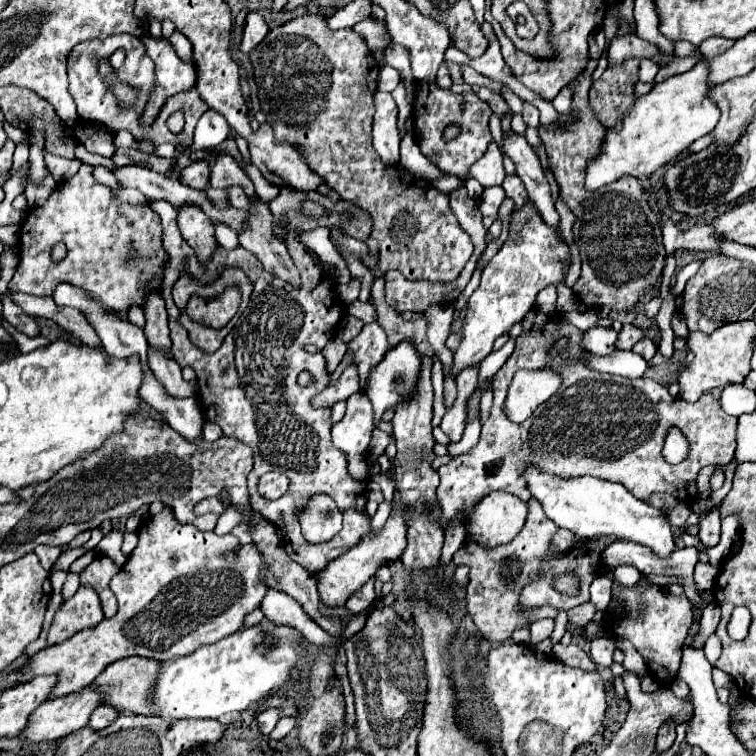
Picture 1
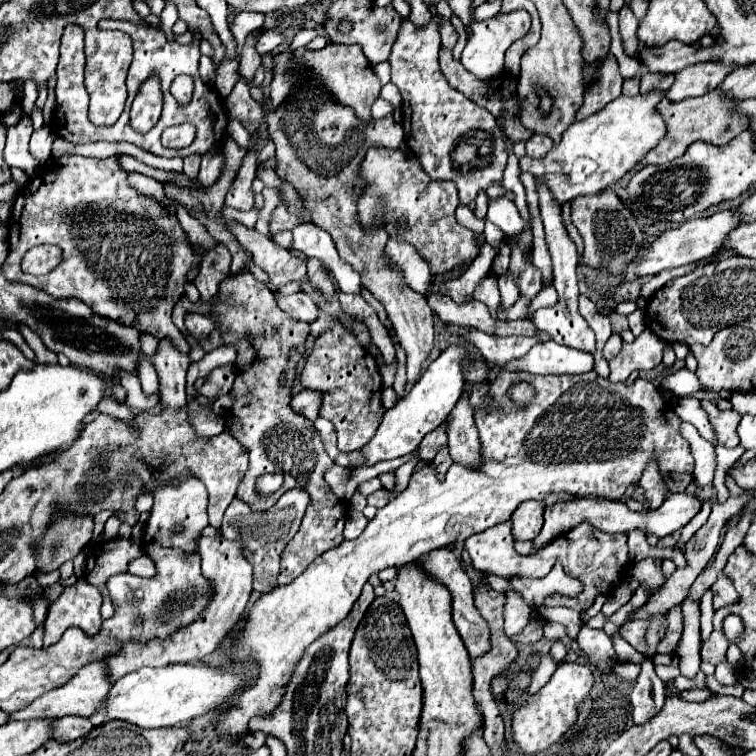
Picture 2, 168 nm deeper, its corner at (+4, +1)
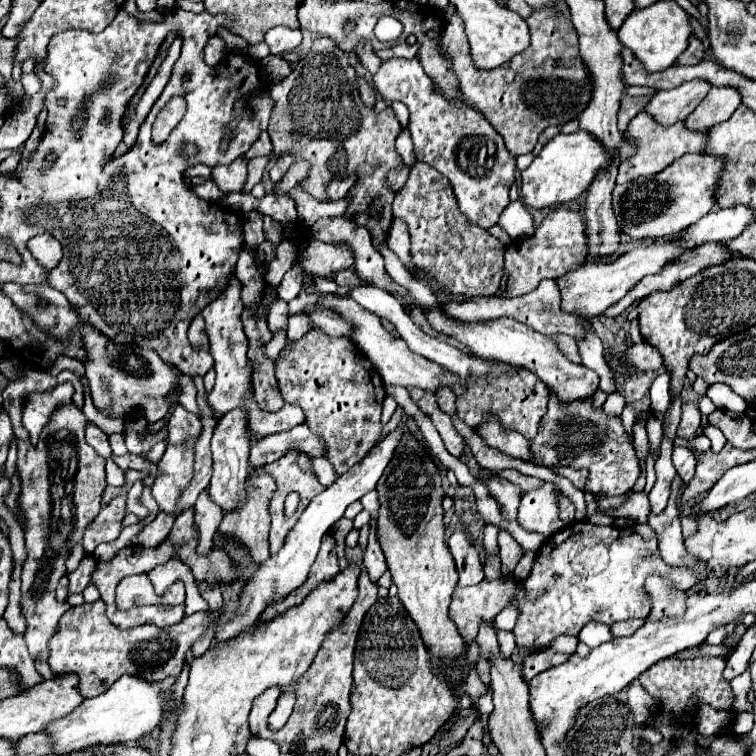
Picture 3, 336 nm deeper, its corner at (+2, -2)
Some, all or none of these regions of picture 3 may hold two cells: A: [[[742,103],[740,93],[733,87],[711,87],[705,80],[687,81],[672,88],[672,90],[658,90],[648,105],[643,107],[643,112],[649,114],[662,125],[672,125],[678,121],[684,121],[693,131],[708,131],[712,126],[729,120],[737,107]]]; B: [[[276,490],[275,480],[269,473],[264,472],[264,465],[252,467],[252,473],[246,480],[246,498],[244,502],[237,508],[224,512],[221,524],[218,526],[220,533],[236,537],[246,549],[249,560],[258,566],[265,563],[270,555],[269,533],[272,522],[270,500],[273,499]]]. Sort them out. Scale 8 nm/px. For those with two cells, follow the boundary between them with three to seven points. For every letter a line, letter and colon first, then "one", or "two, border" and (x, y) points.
A: two, border (712, 87), (686, 116), (684, 121)
B: one

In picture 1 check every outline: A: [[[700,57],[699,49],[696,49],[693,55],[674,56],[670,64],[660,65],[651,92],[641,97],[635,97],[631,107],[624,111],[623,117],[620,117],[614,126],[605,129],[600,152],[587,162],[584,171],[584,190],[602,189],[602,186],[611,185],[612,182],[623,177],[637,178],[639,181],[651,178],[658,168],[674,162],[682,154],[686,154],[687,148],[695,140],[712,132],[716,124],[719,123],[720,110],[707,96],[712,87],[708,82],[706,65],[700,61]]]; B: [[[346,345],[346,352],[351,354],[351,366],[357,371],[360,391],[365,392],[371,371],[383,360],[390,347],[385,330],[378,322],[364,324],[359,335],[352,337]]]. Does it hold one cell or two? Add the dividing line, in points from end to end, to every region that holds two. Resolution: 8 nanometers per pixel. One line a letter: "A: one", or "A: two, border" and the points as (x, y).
A: two, border (699, 61), (686, 71), (655, 83)
B: one

